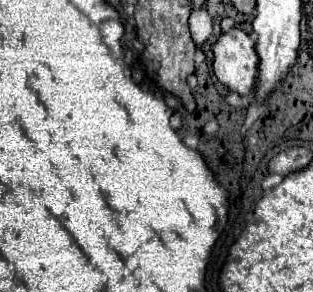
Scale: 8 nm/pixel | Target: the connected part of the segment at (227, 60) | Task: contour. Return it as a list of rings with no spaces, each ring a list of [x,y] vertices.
[[[239,28],[229,30],[227,34],[221,34],[221,38],[213,46],[213,72],[217,80],[231,92],[237,92],[239,96],[249,96],[257,86],[257,74],[259,74],[259,56],[255,52],[255,40],[245,34]]]

